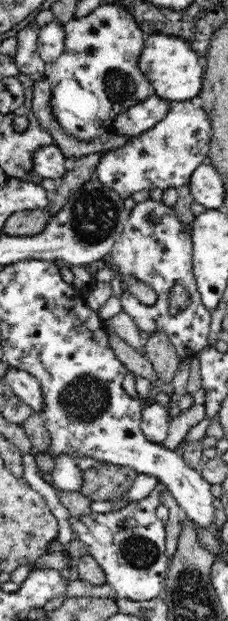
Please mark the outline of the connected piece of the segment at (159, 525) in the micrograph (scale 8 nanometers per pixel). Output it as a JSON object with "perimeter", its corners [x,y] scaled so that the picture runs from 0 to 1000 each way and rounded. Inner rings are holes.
{"perimeter":[[[693,776],[684,784],[614,807],[575,807],[518,823],[482,826],[390,826],[346,836],[307,836],[311,850],[351,873],[364,873],[425,907],[452,915],[465,926],[465,939],[509,953],[513,961],[557,963],[575,968],[654,968],[689,960],[715,960],[715,932],[728,931],[728,919],[746,900],[724,894],[724,844],[697,837],[684,821],[706,813],[702,804],[732,784]]]}

